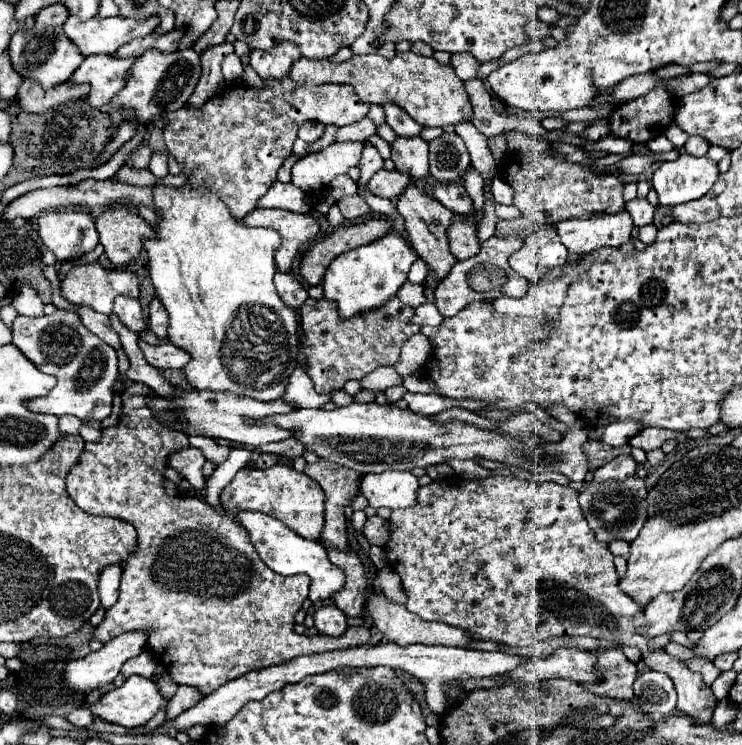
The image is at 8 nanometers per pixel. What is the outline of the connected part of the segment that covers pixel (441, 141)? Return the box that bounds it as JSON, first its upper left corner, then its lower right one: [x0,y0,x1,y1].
[429,134,470,182]

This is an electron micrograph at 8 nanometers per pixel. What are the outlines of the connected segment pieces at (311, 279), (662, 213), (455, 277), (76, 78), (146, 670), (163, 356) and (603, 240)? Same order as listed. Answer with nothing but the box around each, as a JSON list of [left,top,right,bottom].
[[300,220,390,286],[654,206,674,228],[436,236,528,318],[72,54,136,108],[122,650,156,678],[138,340,190,370],[554,210,634,254]]

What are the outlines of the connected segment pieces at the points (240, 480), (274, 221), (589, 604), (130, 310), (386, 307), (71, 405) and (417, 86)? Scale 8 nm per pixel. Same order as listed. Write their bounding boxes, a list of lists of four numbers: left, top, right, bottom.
[[66,382,368,696],[244,208,320,272],[386,476,718,722],[114,296,146,332],[300,296,422,394],[12,310,118,422],[290,52,472,128]]

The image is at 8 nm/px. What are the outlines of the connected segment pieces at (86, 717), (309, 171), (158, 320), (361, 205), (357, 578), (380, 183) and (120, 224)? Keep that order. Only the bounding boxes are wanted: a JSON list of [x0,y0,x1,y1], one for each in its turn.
[[66,708,94,728],[292,142,364,194],[148,298,166,338],[336,194,370,220],[328,550,366,618],[368,170,410,200],[96,208,154,266]]

